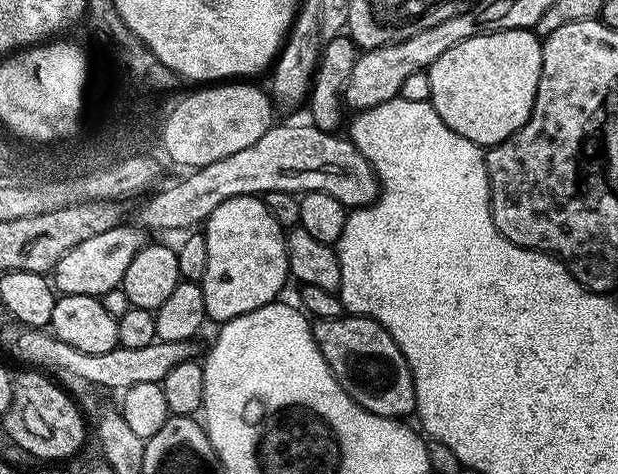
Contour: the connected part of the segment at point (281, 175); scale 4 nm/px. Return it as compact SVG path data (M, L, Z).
M270 127L255 145L247 145L247 149L239 149L239 153L231 153L231 157L223 157L219 161L211 161L211 165L199 167L188 172L189 175L182 183L174 185L170 191L154 197L150 203L145 203L137 211L136 222L142 228L150 227L153 231L177 231L180 227L193 227L204 224L209 214L223 201L239 195L256 195L264 197L269 191L288 191L292 193L304 193L306 191L318 191L335 197L346 209L368 207L377 197L379 184L377 175L371 169L371 165L359 153L359 149L348 139L339 139L339 135L320 131L317 127Z

